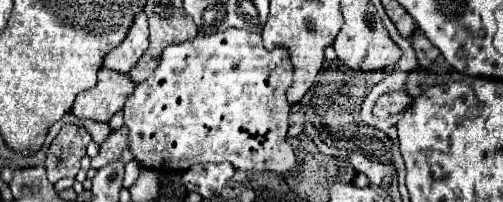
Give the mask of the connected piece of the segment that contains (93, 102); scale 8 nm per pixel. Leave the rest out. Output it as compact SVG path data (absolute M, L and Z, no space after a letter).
M100 68L96 86L76 96L72 112L78 118L108 122L114 112L124 108L124 102L128 94L134 92L134 86L136 84L130 80L128 74Z

